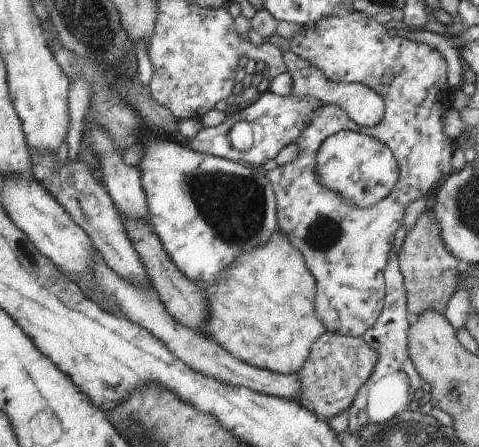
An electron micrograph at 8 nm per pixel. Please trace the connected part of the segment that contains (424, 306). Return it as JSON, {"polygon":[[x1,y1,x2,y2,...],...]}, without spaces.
{"polygon":[[426,208,426,212,418,216,414,228,406,234,396,262,402,276,402,288,406,296,408,314,412,318,420,318,424,316,424,312,434,312,444,318,446,304,450,302,454,292,458,292,462,264,454,256,450,256,450,252,442,246,436,232,436,224,432,222,432,216,430,216,430,208]]}

